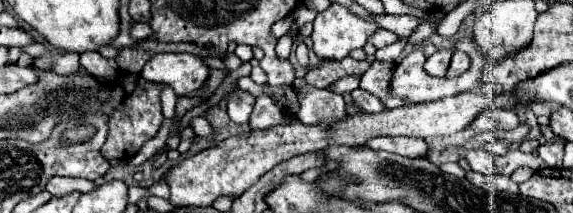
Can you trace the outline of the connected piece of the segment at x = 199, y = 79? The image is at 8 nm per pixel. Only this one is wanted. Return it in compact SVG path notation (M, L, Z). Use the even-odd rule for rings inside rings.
M154 54L146 62L146 68L142 68L140 76L168 84L178 96L184 96L204 84L208 78L208 66L194 54Z

